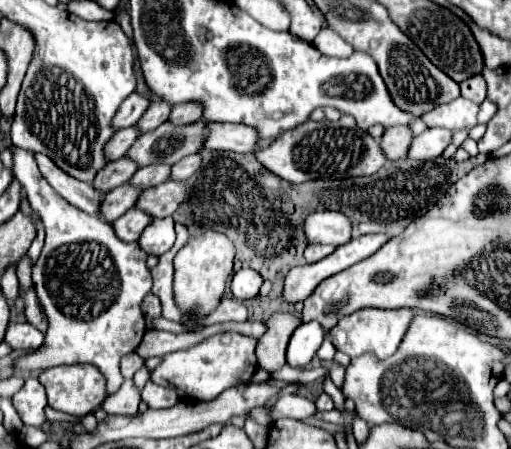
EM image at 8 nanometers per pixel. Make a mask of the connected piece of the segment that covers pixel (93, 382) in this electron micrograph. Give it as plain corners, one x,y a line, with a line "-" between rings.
89,365
51,367
47,371
41,371
39,381
41,381
41,385
47,391
49,405
53,409
69,413
69,415
87,415
87,413
93,413
97,407
101,407
101,403
107,397
105,377
101,375
101,371
97,371
95,367
89,367

